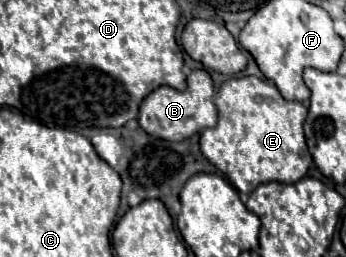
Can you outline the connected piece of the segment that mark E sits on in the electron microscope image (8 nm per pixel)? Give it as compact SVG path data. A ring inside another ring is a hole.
M233 77L221 85L215 105L219 121L213 129L203 131L201 151L229 177L237 191L251 193L261 183L277 181L289 185L305 177L313 159L303 135L307 117L303 103L283 99L273 83L259 77Z

